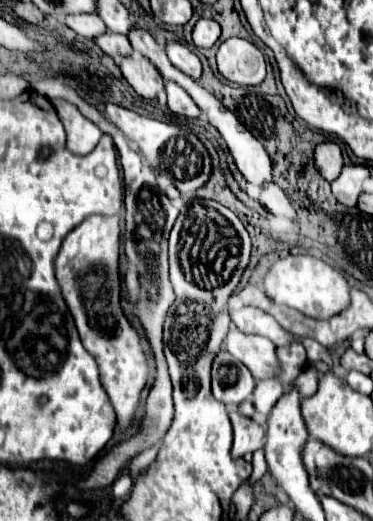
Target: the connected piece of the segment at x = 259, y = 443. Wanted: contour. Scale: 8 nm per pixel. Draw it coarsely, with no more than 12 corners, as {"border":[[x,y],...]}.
{"border":[[233,407],[233,459],[263,447],[265,431]]}

